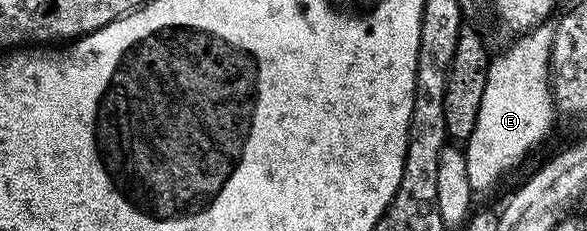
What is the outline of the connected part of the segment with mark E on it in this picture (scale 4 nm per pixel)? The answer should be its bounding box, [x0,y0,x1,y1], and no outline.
[464,26,555,192]

